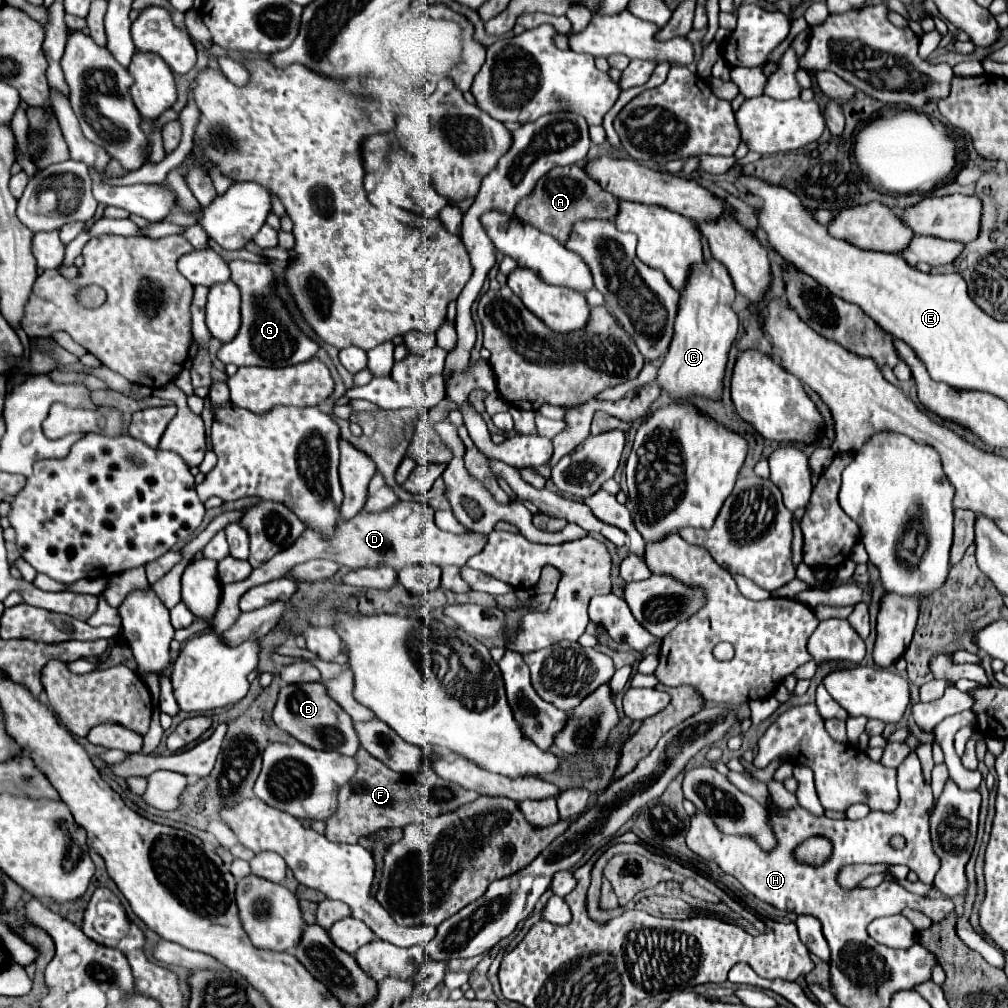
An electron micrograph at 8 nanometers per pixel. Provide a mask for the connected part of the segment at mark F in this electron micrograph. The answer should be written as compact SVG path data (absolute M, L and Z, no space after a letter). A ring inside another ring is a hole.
M358 749L354 759L358 763L358 771L354 773L354 779L350 779L350 783L340 787L338 809L326 821L324 835L330 841L356 843L360 837L370 835L378 829L388 829L388 827L402 829L410 823L424 823L430 817L456 811L458 807L472 803L474 799L480 797L474 791L468 791L456 783L440 779L430 769L424 769L420 773L414 773L414 799L412 799L412 775L390 771L390 767L374 759L364 749Z

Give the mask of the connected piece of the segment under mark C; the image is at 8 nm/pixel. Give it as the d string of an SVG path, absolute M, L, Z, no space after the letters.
M704 259L704 263L690 265L686 287L680 293L674 339L656 377L658 385L666 389L672 399L680 401L692 395L720 399L728 351L738 329L738 315L732 309L734 299L736 289L732 277L718 259Z

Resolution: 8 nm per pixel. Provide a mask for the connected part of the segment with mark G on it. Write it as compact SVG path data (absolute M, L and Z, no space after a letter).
M230 261L232 281L240 289L242 297L242 325L238 335L218 349L218 359L236 367L244 365L262 365L262 367L288 367L302 361L308 361L316 355L320 345L304 335L294 323L286 303L276 293L276 275L268 263L248 263L248 261Z

